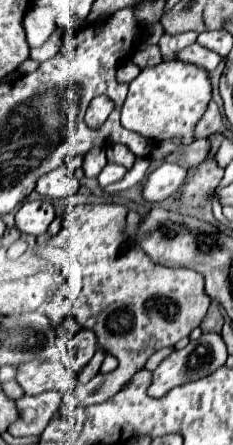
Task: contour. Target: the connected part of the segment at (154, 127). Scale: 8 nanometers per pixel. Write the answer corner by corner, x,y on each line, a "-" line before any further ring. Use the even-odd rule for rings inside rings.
181,60
161,62
159,66
141,70
129,84
129,94
121,106
121,126
159,144
177,138
187,146
195,140
195,126
211,102
211,82
203,68

